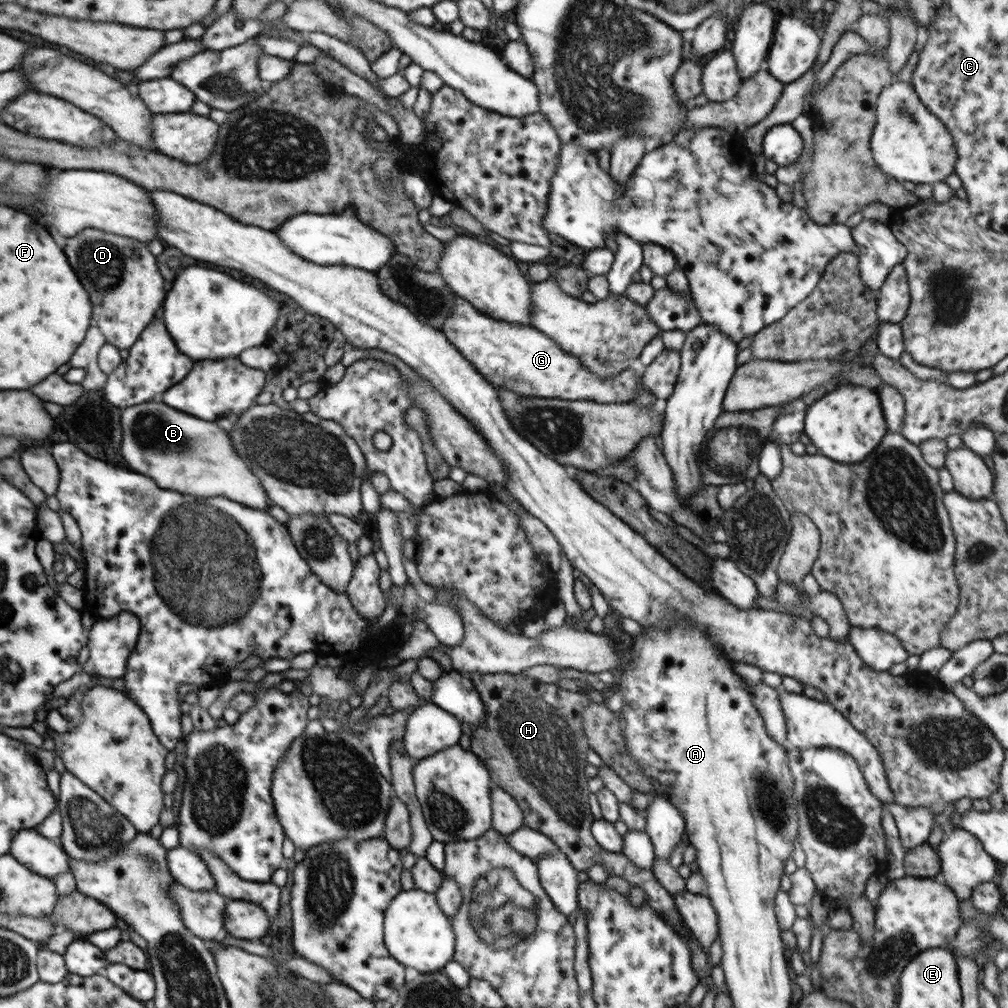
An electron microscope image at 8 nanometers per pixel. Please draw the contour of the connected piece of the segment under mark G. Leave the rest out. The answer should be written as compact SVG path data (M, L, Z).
M455 296L453 311L440 330L488 382L523 397L589 399L600 404L618 404L632 402L640 388L640 370L635 365L617 375L600 378L533 326L490 317L460 296Z

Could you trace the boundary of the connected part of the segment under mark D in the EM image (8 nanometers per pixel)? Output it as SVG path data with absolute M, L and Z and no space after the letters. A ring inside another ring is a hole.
M86 228L66 242L66 256L78 268L78 276L86 280L90 296L94 296L94 320L108 344L119 350L132 350L144 330L154 321L156 310L164 302L164 280L148 246L135 238L110 234L97 228ZM118 278L118 288L112 288Z

